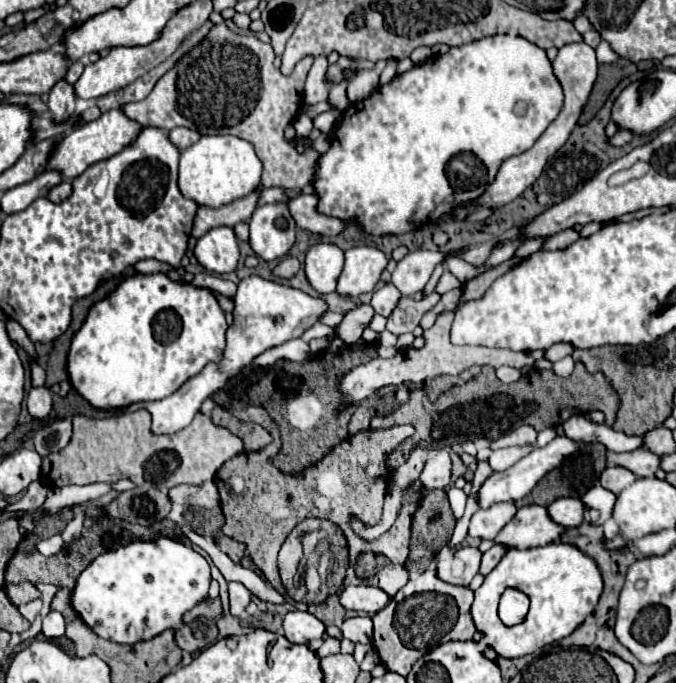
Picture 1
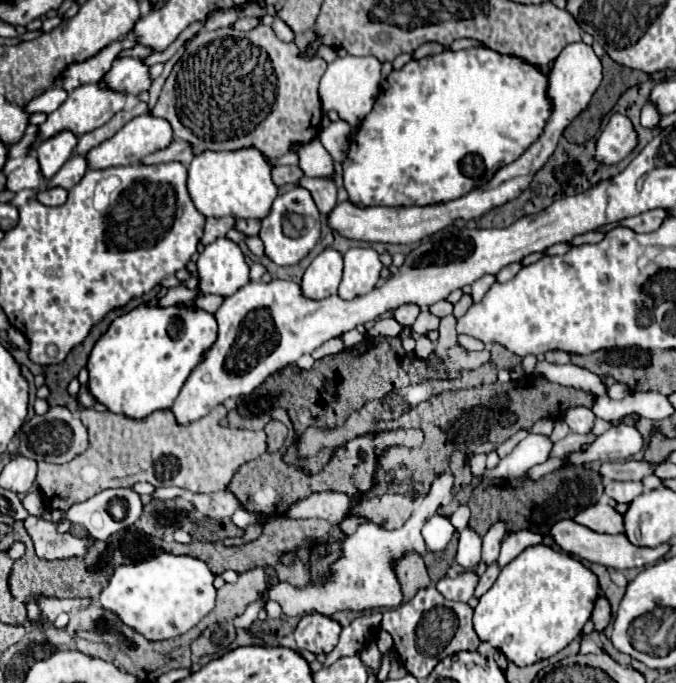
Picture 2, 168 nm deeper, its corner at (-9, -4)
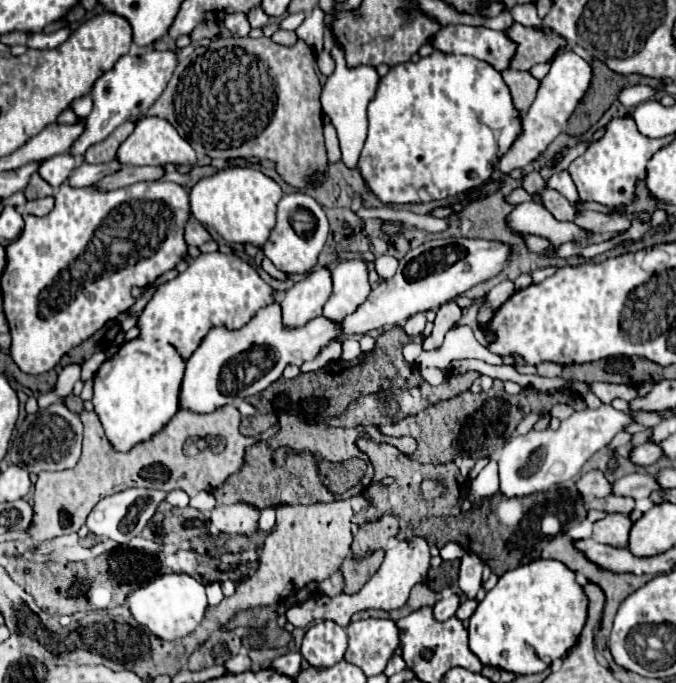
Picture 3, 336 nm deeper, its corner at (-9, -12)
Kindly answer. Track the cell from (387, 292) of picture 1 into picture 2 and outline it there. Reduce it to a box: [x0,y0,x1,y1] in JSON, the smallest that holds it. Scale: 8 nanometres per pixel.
[392,304,420,326]

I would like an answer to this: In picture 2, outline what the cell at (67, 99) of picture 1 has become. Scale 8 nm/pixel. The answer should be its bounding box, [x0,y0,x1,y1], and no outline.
[36,130,78,180]

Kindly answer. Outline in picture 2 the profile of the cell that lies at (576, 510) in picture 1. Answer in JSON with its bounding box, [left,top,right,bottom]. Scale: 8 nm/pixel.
[574,504,624,534]

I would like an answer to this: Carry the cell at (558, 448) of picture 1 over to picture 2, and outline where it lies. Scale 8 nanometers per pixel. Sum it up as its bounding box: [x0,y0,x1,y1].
[566,424,644,466]

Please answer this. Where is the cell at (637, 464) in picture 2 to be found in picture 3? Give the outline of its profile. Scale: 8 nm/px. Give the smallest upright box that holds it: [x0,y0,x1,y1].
[576,472,610,498]

